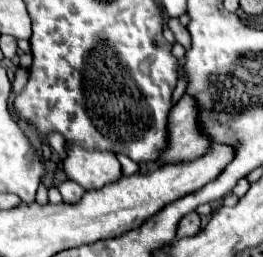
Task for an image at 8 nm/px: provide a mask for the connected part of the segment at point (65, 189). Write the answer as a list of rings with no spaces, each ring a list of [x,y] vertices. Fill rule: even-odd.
[[[64,180],[64,182],[60,182],[60,184],[58,184],[58,190],[60,190],[64,202],[68,202],[68,204],[78,202],[78,200],[82,198],[82,194],[86,192],[80,184],[76,184],[76,182],[72,182],[72,180]]]

